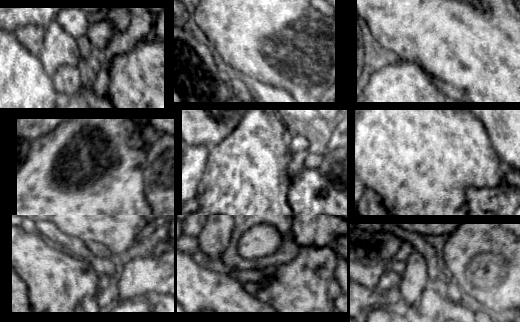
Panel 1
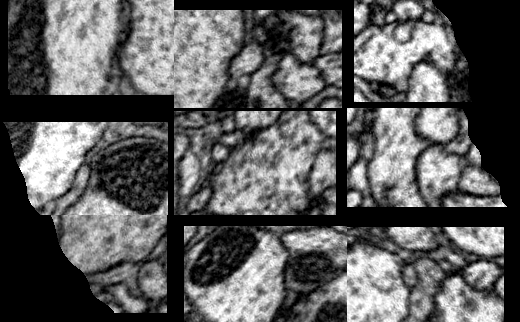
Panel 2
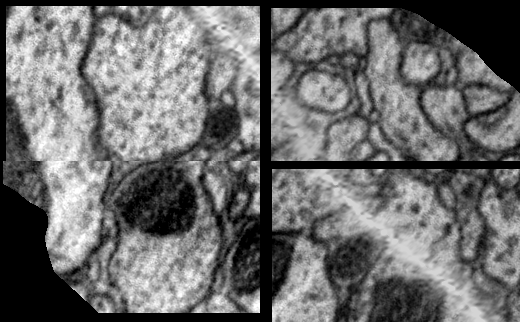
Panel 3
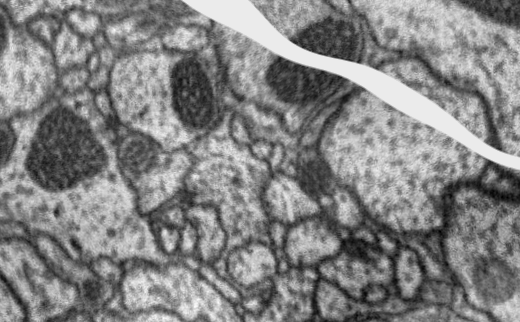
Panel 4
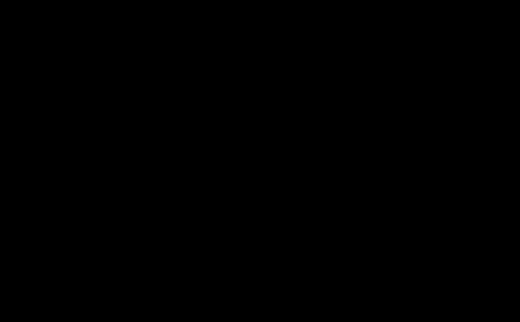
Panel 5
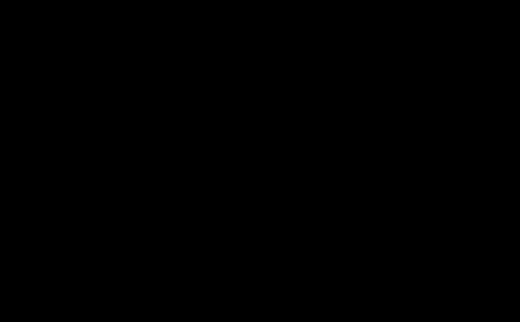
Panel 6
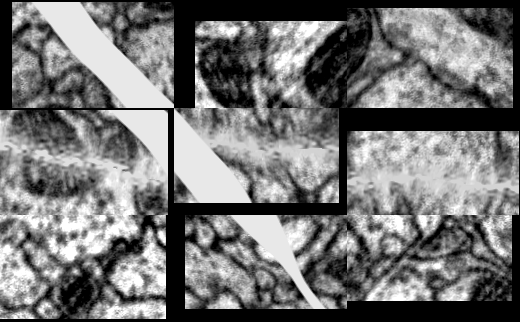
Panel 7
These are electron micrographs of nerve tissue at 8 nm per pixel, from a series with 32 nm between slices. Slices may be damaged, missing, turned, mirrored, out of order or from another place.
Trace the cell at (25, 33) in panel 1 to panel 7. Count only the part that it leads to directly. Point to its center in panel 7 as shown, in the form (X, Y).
(34, 37)

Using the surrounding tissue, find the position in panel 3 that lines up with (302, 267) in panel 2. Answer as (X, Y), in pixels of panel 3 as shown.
(345, 257)

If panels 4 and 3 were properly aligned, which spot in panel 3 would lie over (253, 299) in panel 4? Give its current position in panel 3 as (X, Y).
(345, 63)

